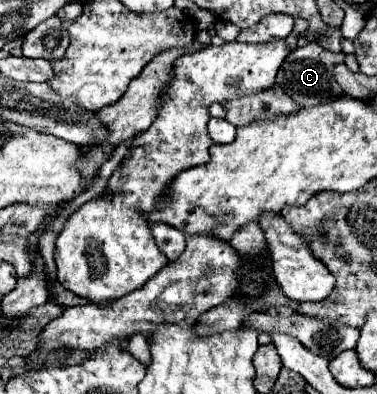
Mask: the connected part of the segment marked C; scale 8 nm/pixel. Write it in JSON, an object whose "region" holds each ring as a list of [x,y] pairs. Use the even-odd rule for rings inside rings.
{"region":[[[306,44],[306,46],[302,46],[302,48],[298,48],[286,56],[284,64],[278,70],[276,84],[282,86],[282,90],[304,108],[326,104],[326,102],[340,98],[344,94],[342,88],[338,86],[338,82],[334,80],[334,74],[332,74],[334,66],[342,64],[342,62],[344,62],[344,54],[326,52],[318,44]]]}

